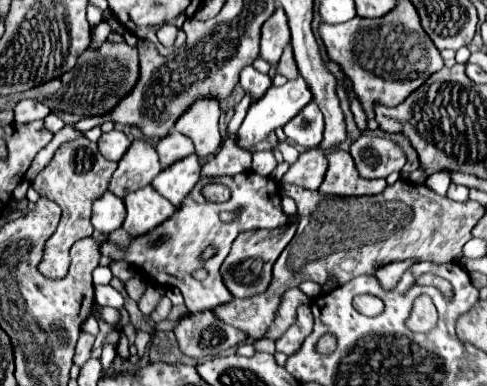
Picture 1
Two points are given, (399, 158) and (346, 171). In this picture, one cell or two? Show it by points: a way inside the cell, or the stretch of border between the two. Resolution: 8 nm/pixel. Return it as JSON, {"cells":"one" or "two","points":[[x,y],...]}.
{"cells":"two","points":[[349,152],[352,155],[352,158],[355,160],[355,165],[358,169],[358,174],[360,174],[362,178],[386,179]]}

